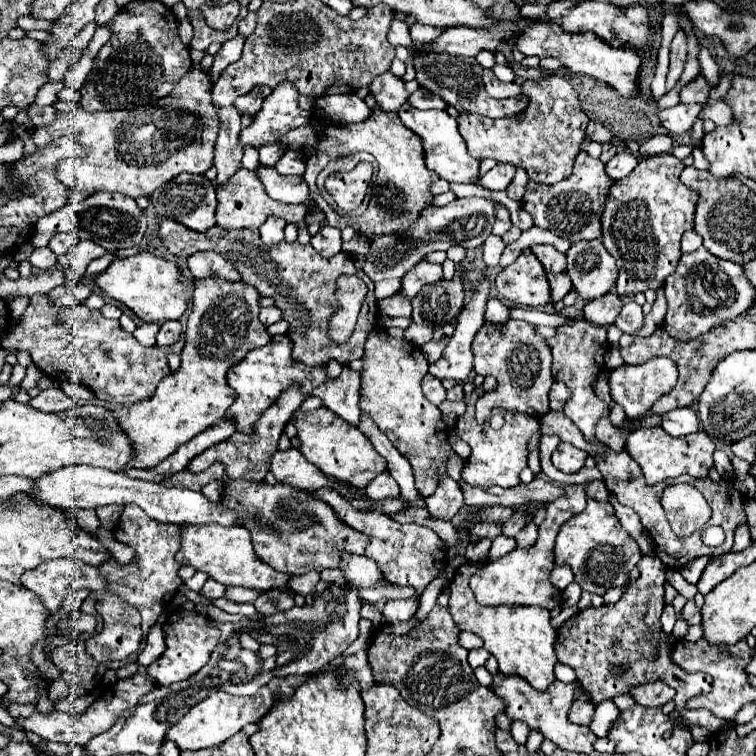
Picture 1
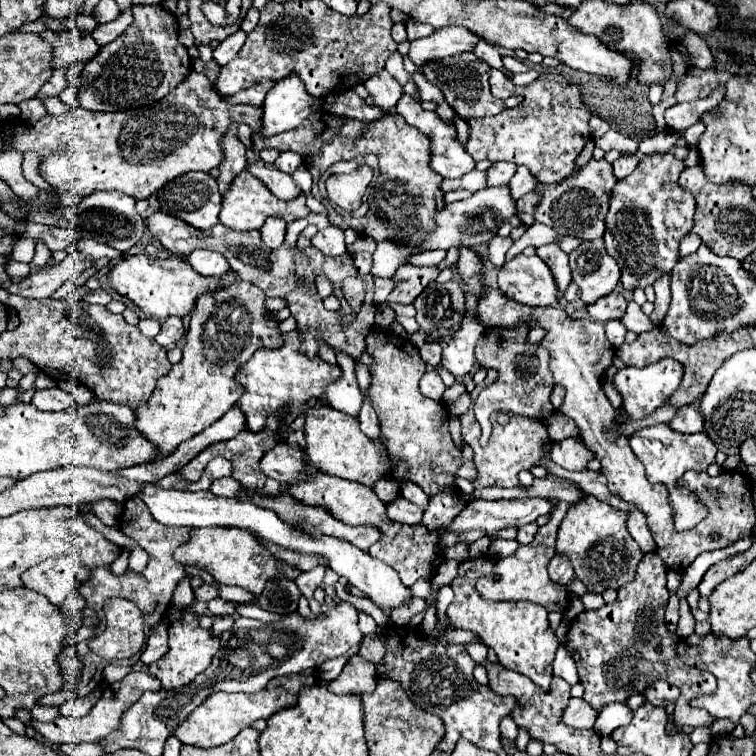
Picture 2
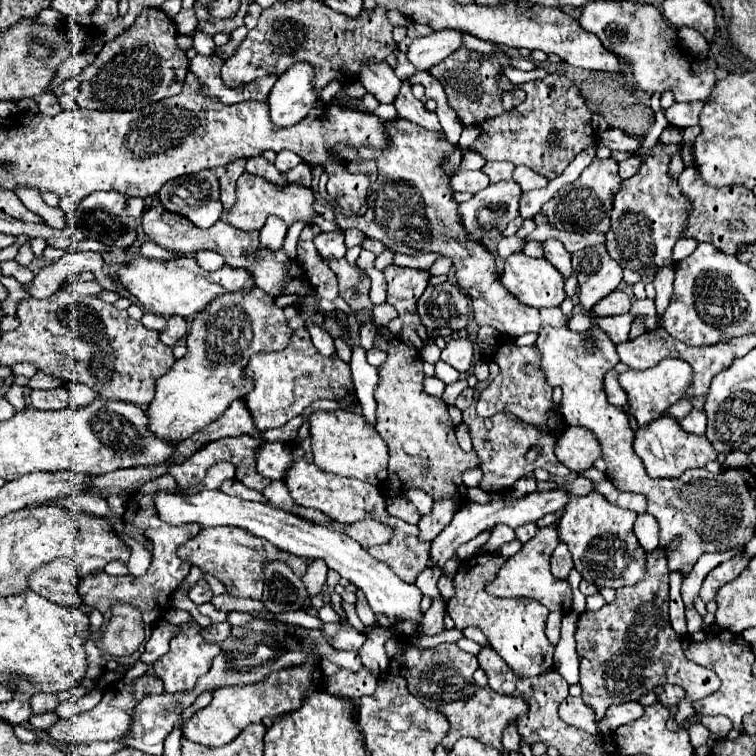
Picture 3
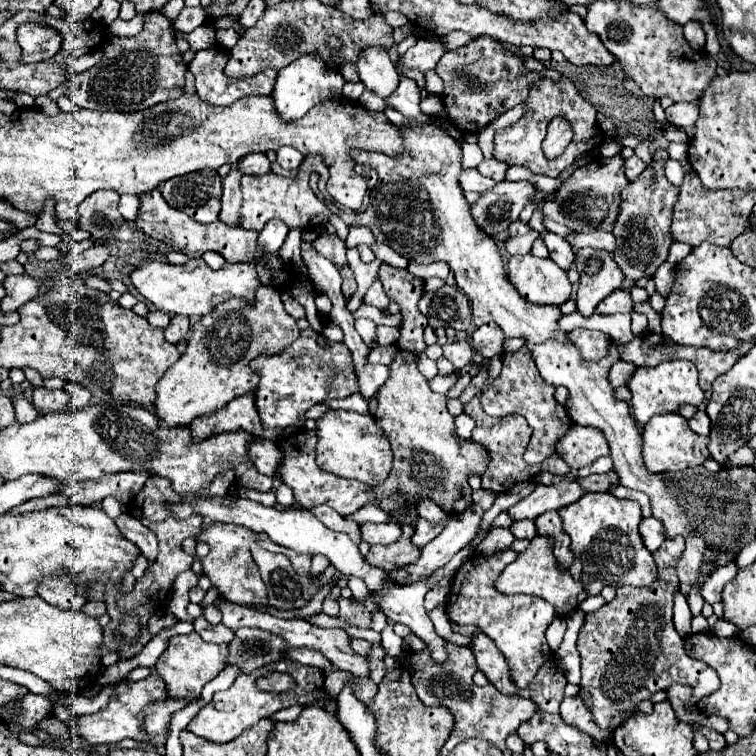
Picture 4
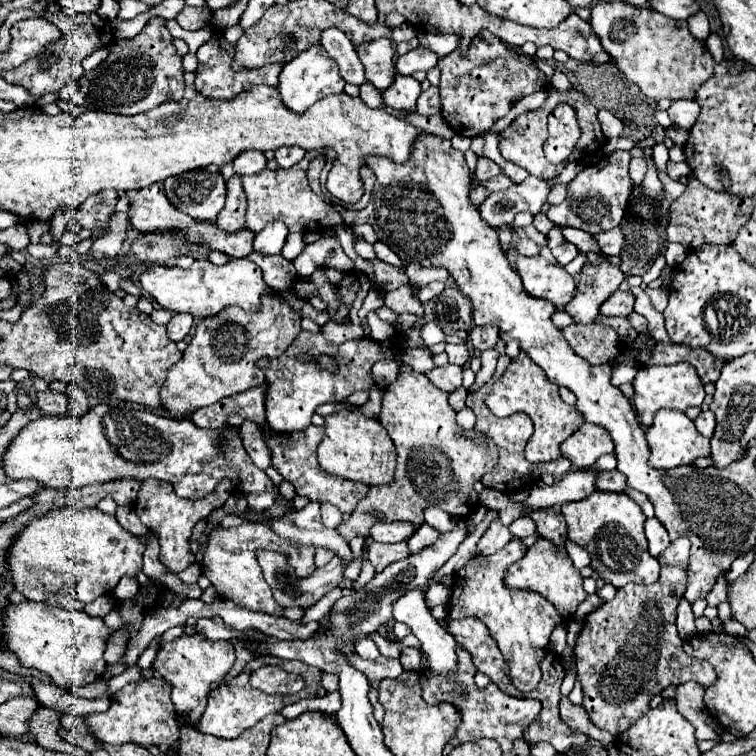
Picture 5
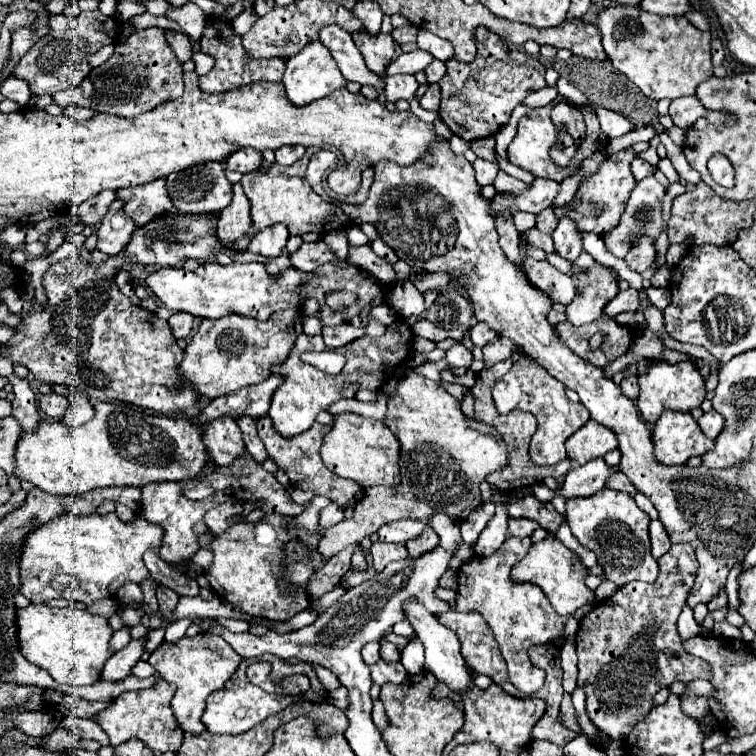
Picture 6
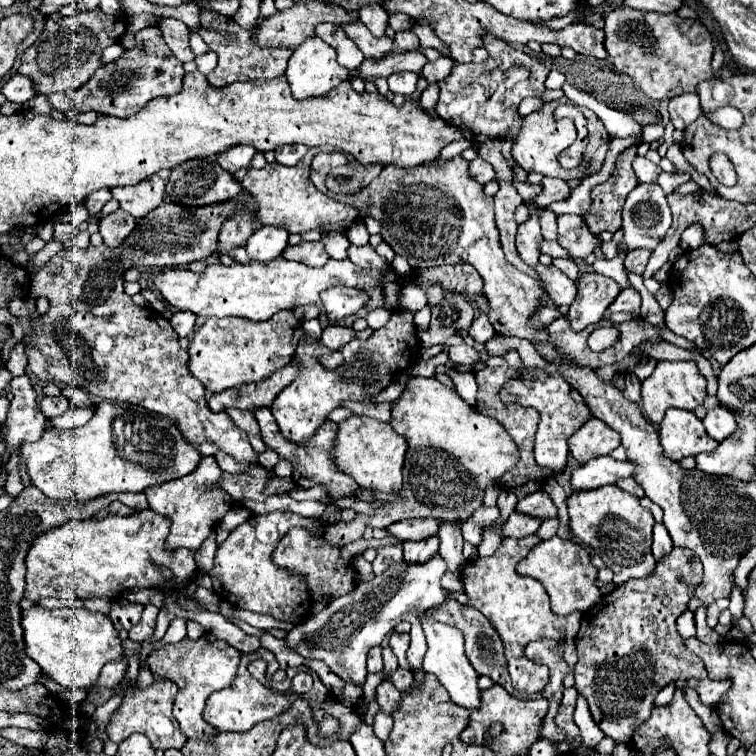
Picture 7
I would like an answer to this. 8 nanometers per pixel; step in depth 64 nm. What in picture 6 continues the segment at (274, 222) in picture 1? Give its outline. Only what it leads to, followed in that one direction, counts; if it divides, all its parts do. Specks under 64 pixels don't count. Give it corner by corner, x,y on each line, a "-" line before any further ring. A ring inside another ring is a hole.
284,224
268,226
268,228
264,228
264,230
260,230
258,234
252,236
248,252
260,254
264,258
274,258
274,256
284,252
288,236
290,234
288,234
288,228
284,228

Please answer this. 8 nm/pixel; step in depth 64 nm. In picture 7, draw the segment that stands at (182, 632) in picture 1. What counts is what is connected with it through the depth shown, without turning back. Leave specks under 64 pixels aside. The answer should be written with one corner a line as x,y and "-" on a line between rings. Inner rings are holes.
208,632
198,640
184,638
176,644
168,644
148,658
152,674
172,680
178,686
178,696
174,702
174,718
178,720
184,736
198,736
212,740
218,734
218,730
202,718
204,704
212,692
232,686
232,680
236,678
238,672
238,662
240,662
240,652
230,644
224,644
224,640
216,640

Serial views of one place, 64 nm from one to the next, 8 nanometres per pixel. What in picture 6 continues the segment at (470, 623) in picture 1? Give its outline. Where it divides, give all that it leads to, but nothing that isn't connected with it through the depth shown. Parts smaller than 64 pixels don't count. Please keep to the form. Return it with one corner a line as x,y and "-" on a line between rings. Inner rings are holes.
530,536
528,538
508,538
500,546
500,550
494,552
492,556
488,556
488,558
474,556
466,564
462,564
458,570
458,584
460,586
458,586
456,610
460,610
460,612
476,610
484,616
484,620
492,628
492,632
500,644
500,652
508,664
510,682
524,694
532,694
532,692
540,690
544,686
544,680
546,680
546,672
542,668
536,668
530,662
530,658
526,654
528,646
546,644
550,640
564,638
566,642
560,650
560,664
563,669
562,687
566,692
572,692
577,687
578,676
578,656
574,640
576,630
578,630
578,620
572,616
576,626
568,626
566,620
552,610
552,606
548,604
548,598
544,596
544,592
536,584
514,582
510,576
514,562
522,560
526,556
526,552
530,550
530,546
532,546

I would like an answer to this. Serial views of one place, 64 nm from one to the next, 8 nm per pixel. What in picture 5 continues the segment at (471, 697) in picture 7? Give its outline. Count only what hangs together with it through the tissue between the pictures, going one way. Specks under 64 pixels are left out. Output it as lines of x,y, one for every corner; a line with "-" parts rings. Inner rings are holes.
412,590
412,592
406,592
400,600
396,600
396,606
394,606
394,618
398,622
404,622
410,626
412,634
420,640
422,644
422,652
426,654
426,660
428,660
428,668
436,674
444,674
444,676
454,676
458,672
458,656
456,656
456,640
454,636
444,630
438,623
438,620
430,614
426,602
424,602
424,594
422,590

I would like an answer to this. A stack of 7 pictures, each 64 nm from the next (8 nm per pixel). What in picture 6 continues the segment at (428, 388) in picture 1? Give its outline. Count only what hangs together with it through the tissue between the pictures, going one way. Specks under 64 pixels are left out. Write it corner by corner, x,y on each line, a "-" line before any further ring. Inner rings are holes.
438,360
438,362
426,362
422,366
416,366
412,368
416,374
424,376
424,378
430,378
430,380
440,380
440,370
448,368
448,362
446,360

